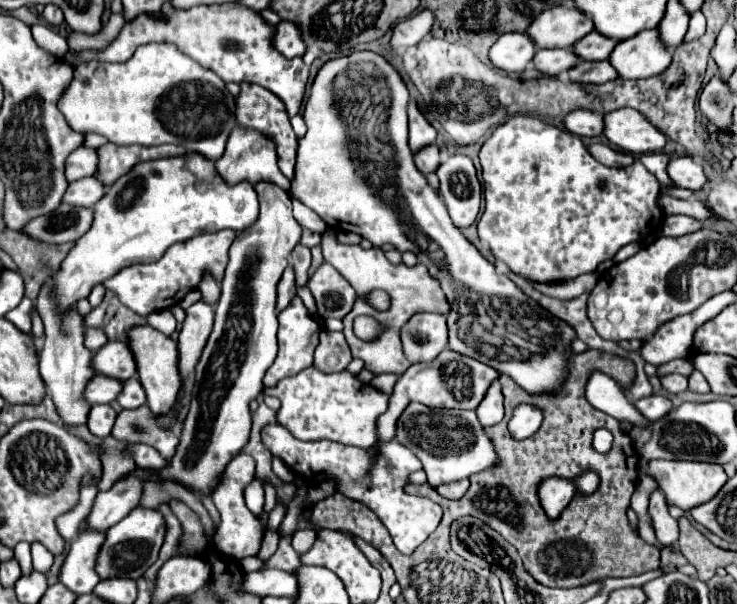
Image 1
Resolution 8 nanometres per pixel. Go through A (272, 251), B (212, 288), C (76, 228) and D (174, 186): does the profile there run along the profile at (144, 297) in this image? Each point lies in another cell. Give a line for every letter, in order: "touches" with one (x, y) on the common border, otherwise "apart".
A: touches (228, 258)
B: touches (211, 277)
C: apart
D: touches (167, 249)

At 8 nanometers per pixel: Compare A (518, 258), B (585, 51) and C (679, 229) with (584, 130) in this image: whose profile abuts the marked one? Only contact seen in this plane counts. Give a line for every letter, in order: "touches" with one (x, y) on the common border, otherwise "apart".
A: touches (572, 133)
B: apart
C: apart

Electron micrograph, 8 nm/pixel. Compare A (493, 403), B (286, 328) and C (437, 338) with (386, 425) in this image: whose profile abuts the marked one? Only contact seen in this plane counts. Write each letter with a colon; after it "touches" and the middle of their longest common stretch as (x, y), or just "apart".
A: touches (485, 392)
B: apart
C: touches (431, 360)

